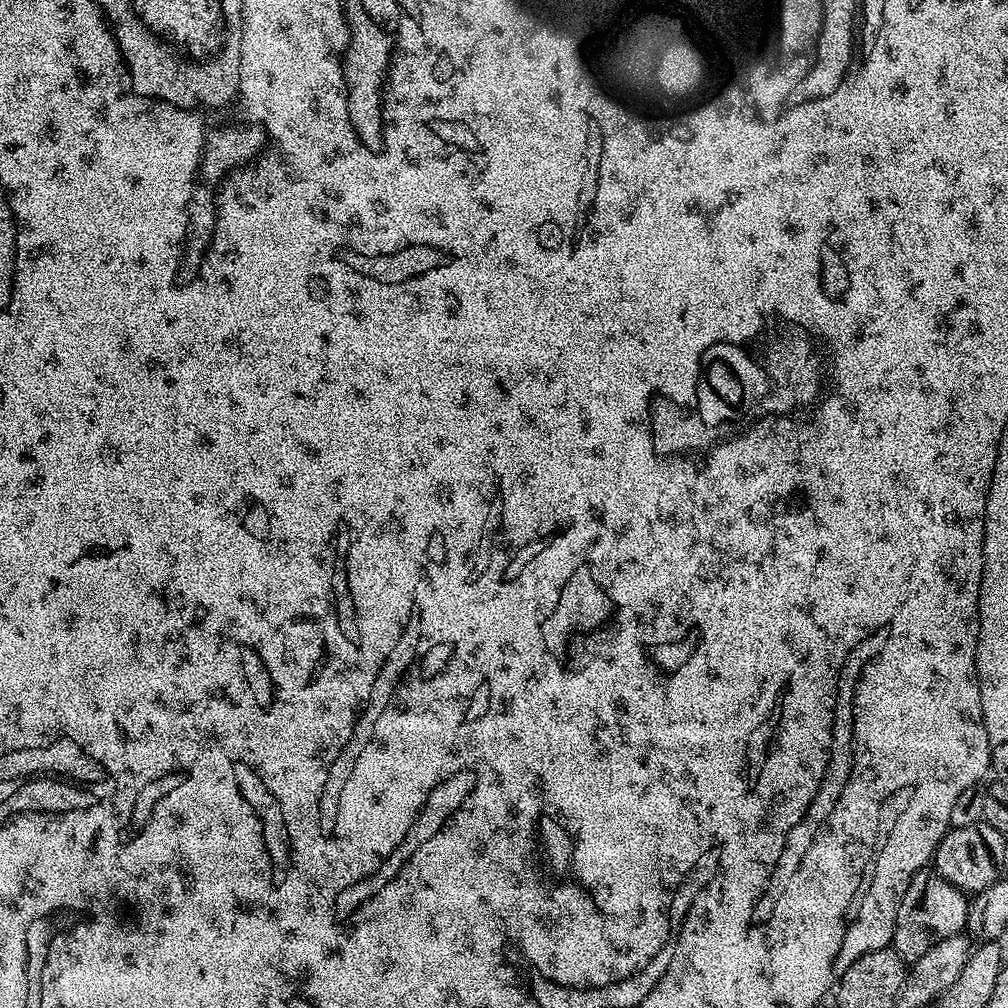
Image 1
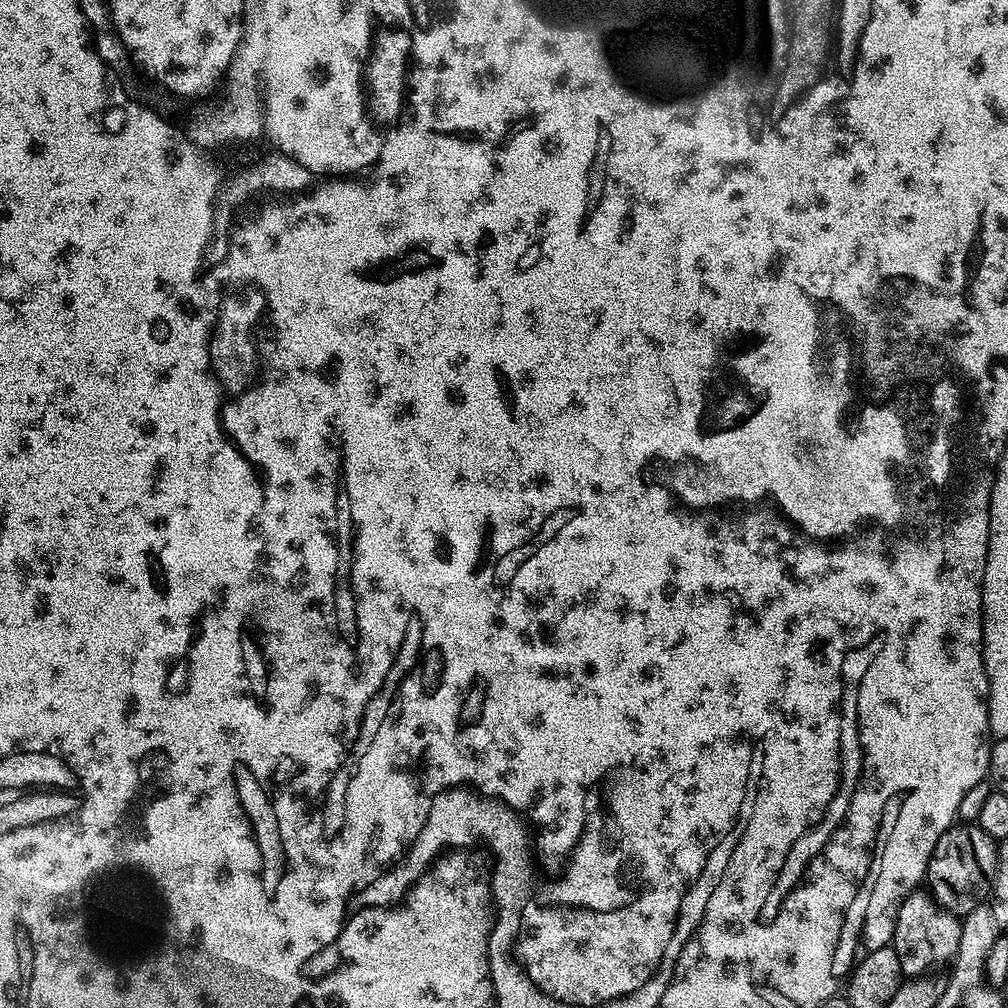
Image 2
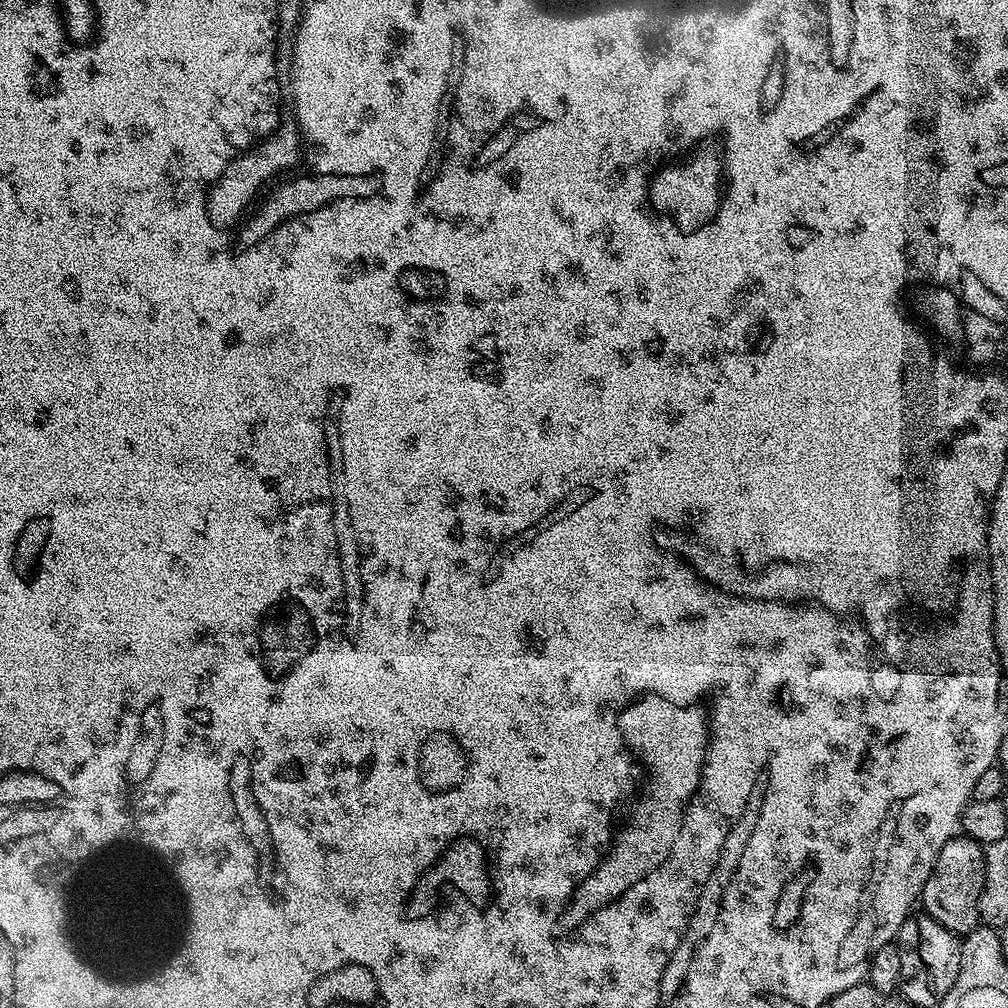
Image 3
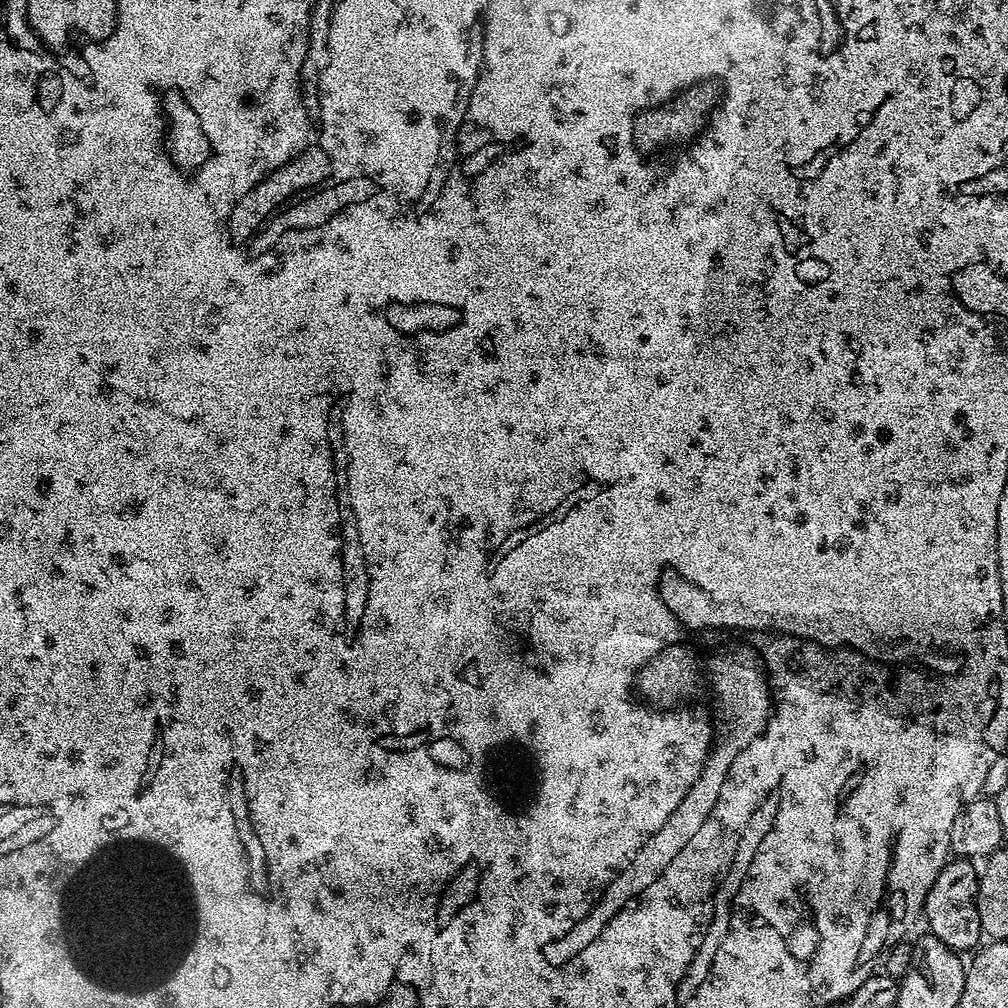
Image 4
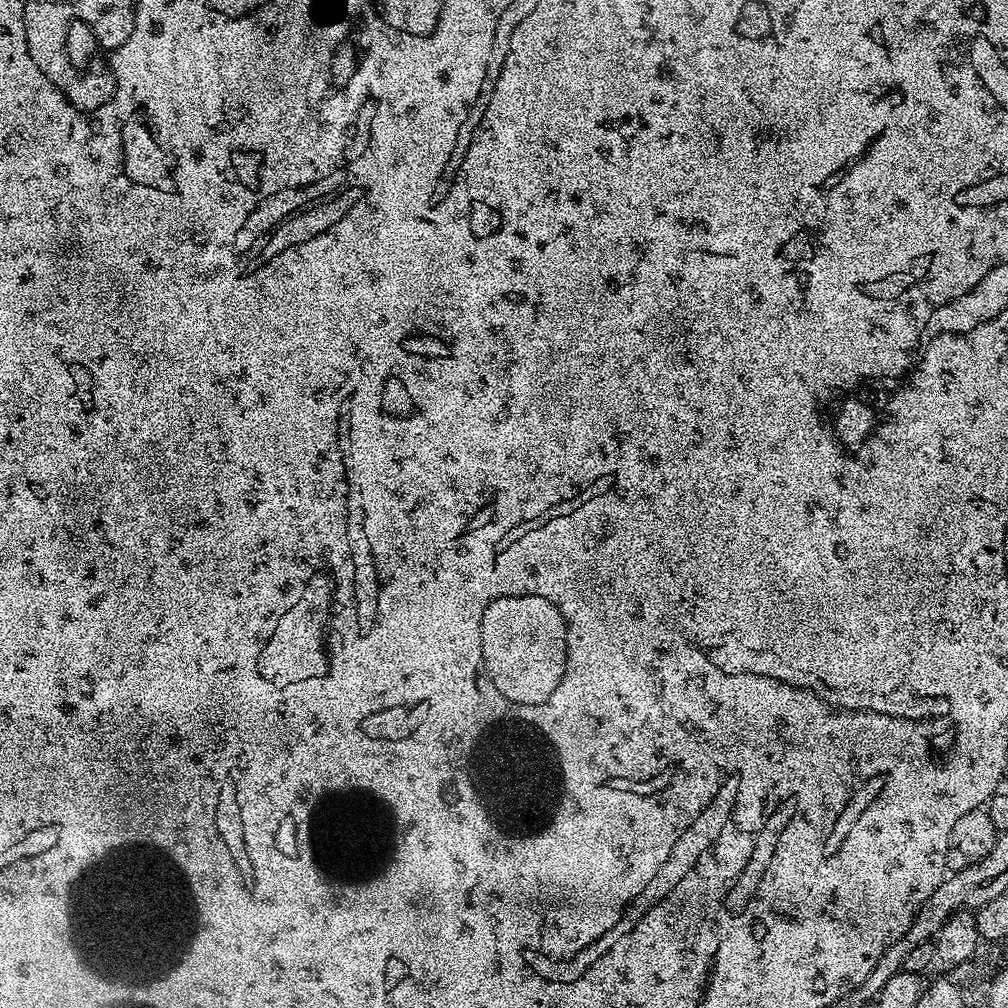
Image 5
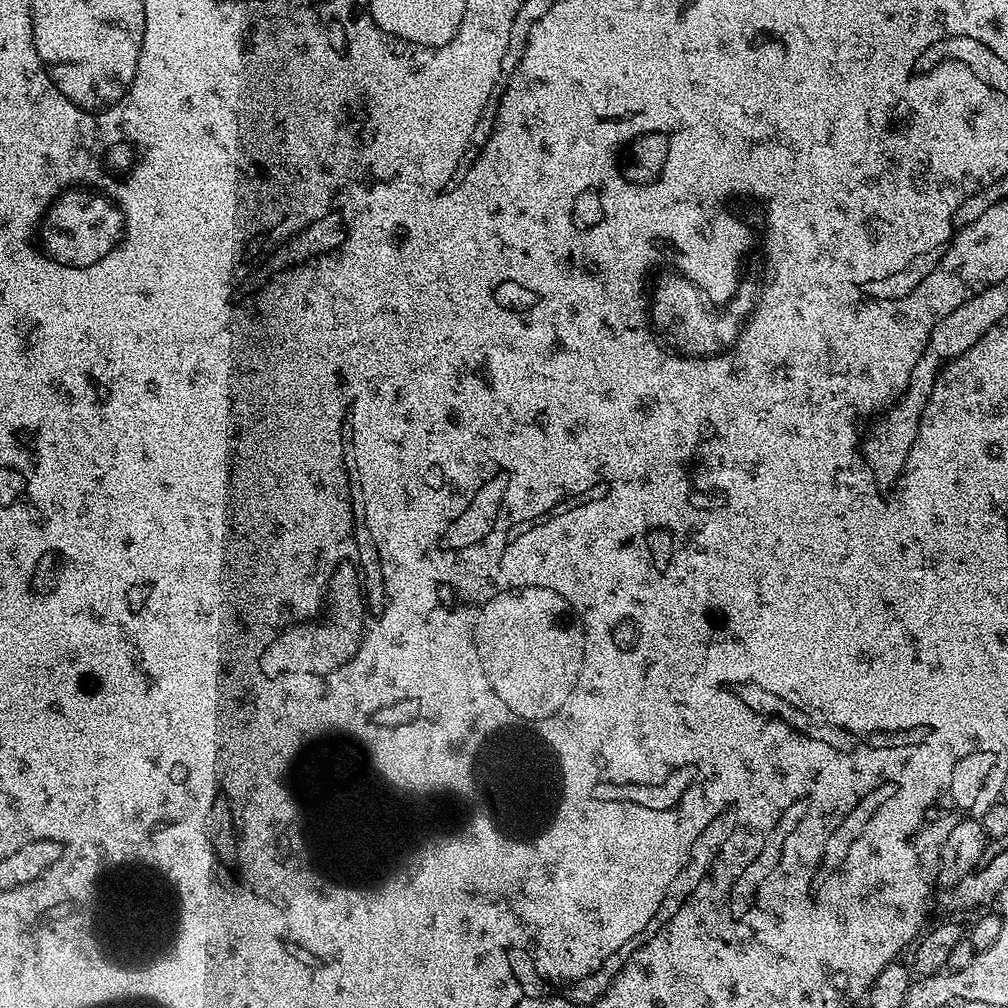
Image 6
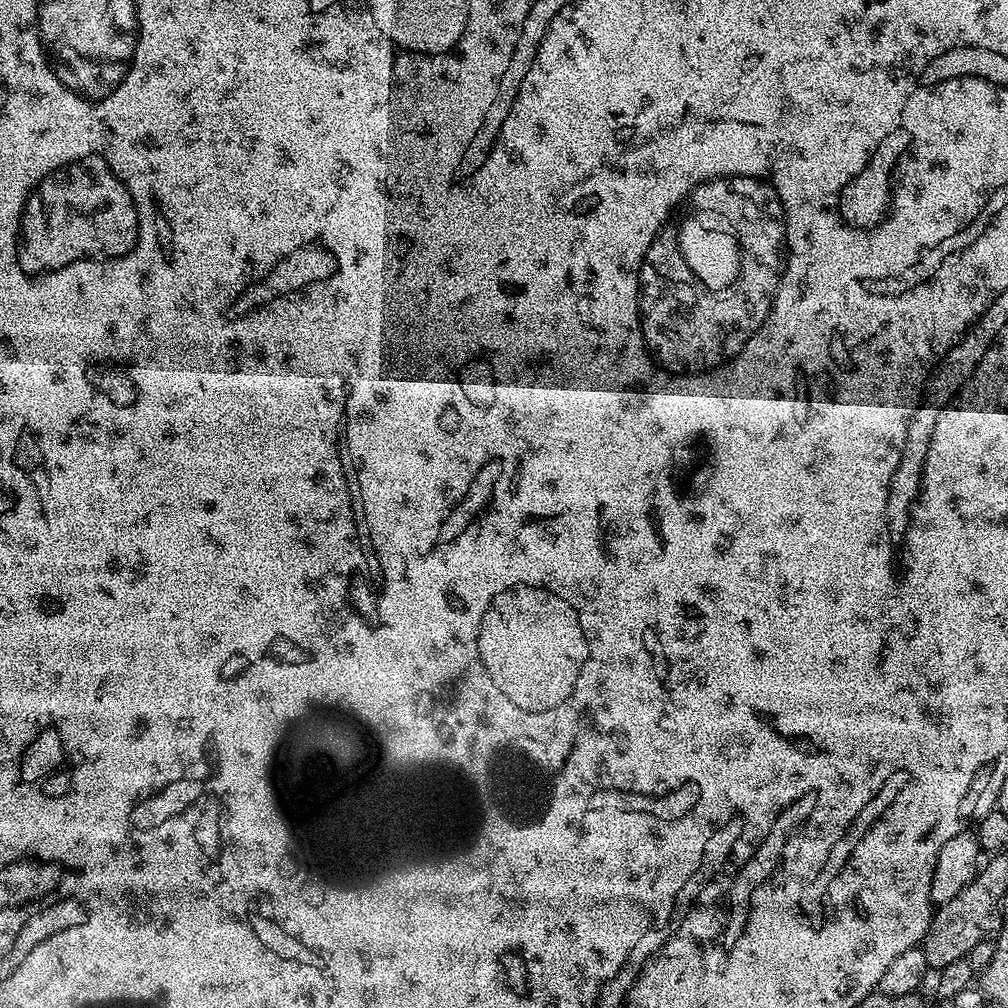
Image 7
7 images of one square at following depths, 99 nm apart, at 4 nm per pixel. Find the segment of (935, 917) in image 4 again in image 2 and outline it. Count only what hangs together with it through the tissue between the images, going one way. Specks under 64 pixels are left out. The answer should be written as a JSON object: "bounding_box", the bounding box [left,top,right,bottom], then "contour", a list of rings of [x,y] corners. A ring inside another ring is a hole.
{"bounding_box":[926,824,997,918],"contour":[[[953,824],[946,834],[942,834],[942,838],[938,838],[938,846],[934,846],[934,854],[928,863],[926,888],[932,899],[947,912],[953,912],[957,918],[968,916],[970,910],[985,903],[993,891],[997,847],[997,841],[992,840],[979,824]]]}

